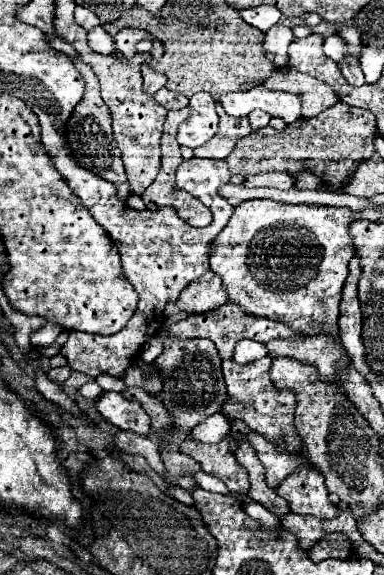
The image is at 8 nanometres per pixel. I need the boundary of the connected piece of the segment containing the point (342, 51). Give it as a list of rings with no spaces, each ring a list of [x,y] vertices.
[[[331,34],[329,38],[325,38],[323,52],[325,52],[331,60],[335,60],[335,62],[345,62],[345,60],[349,58],[349,54],[347,54],[347,44],[345,44],[345,40],[343,40],[341,36],[337,36],[337,34]]]

